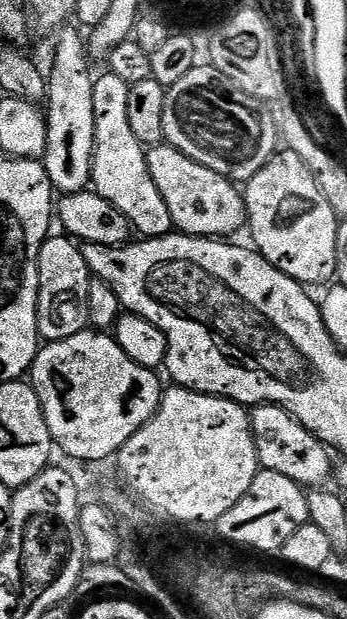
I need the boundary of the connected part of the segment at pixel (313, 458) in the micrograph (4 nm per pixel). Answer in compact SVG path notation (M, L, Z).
M259 403L249 412L250 432L254 434L254 444L259 464L267 471L284 473L292 481L296 481L303 489L318 489L326 478L331 478L331 448L321 443L314 434L300 421L296 421L283 407L274 403Z

